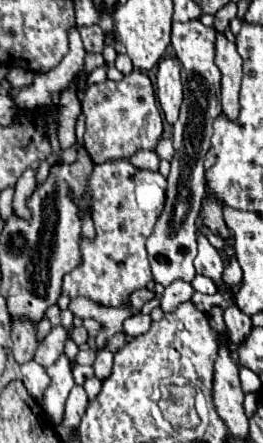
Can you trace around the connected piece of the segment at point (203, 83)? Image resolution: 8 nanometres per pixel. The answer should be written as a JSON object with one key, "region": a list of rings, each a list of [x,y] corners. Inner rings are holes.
{"region":[[[191,19],[187,23],[173,23],[173,37],[171,45],[175,49],[177,59],[181,61],[181,81],[183,81],[183,105],[181,115],[173,127],[173,143],[175,143],[175,157],[171,161],[171,173],[167,177],[167,199],[165,207],[153,227],[153,233],[147,239],[147,251],[149,251],[149,263],[153,271],[153,281],[161,283],[163,287],[171,285],[177,279],[193,281],[195,277],[195,265],[193,259],[197,255],[197,227],[195,219],[201,207],[201,199],[205,195],[205,171],[203,171],[203,159],[207,149],[211,147],[211,135],[213,135],[213,121],[221,115],[221,73],[215,65],[215,29],[199,23],[199,19]]]}

